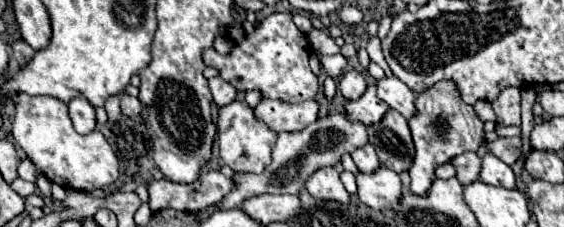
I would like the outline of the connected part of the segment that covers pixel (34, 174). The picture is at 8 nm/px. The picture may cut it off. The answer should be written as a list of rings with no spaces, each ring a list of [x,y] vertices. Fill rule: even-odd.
[[[27,156],[21,158],[21,164],[19,164],[19,170],[17,172],[19,172],[19,178],[29,180],[29,182],[37,182],[37,178],[41,176],[41,172],[37,170],[37,166]]]

